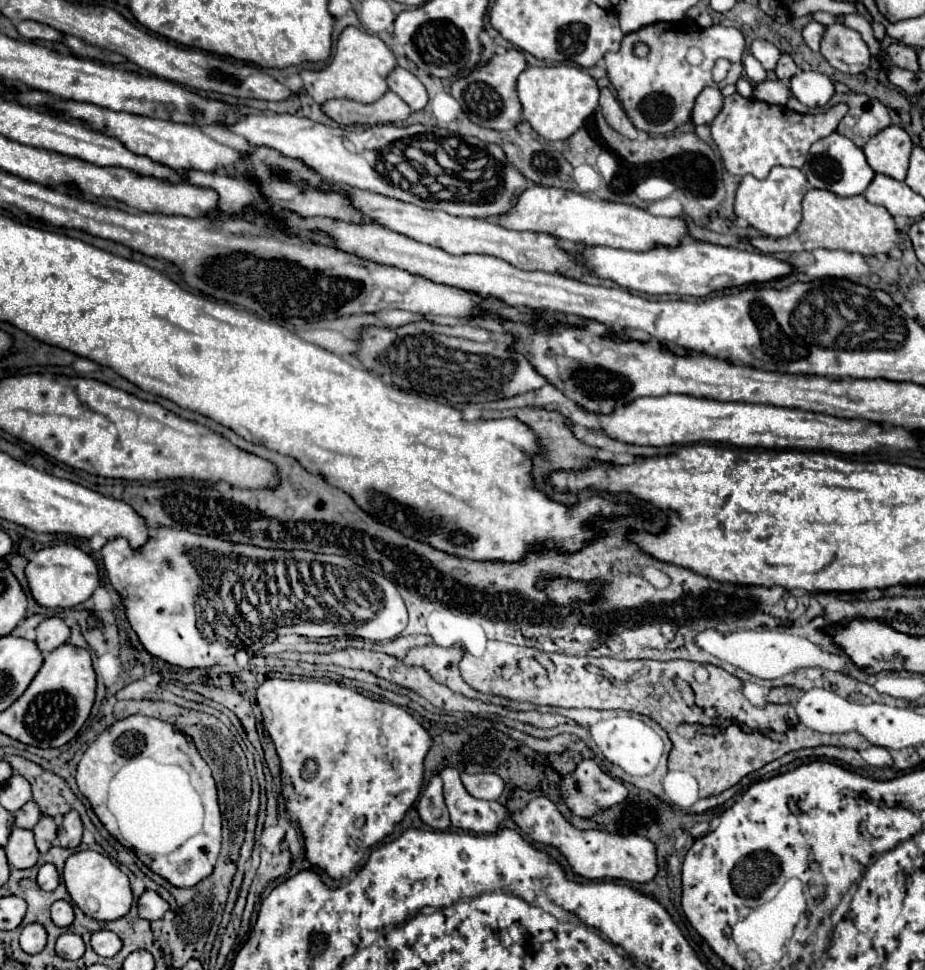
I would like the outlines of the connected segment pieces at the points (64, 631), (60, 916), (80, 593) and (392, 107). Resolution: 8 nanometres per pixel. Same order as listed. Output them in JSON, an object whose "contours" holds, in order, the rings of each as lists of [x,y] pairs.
{"contours":[[[[50,617],[50,619],[44,619],[38,629],[36,629],[36,643],[40,645],[40,649],[44,653],[50,653],[54,651],[56,647],[64,645],[70,637],[70,627],[64,623],[64,619],[60,617]]],[[[56,901],[50,911],[52,911],[52,921],[58,927],[68,927],[74,921],[74,911],[68,901]]],[[[54,545],[54,547],[40,549],[36,553],[36,557],[28,563],[26,577],[30,583],[32,597],[40,605],[50,607],[50,609],[74,607],[74,605],[84,603],[100,583],[96,563],[92,561],[92,557],[88,553],[84,553],[76,545]]],[[[392,91],[372,105],[360,105],[358,101],[332,99],[322,105],[322,111],[340,125],[384,125],[402,123],[410,117],[412,109]]]]}

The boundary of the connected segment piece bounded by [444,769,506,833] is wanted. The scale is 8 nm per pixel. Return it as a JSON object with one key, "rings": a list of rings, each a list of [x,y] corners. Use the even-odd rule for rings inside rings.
{"rings":[[[444,769],[444,787],[446,787],[446,807],[450,811],[450,821],[452,827],[456,829],[466,829],[466,831],[476,831],[476,833],[492,833],[500,827],[502,819],[506,817],[506,809],[498,803],[498,801],[484,801],[484,799],[476,799],[472,797],[462,781],[460,781],[460,773],[456,769]]]}

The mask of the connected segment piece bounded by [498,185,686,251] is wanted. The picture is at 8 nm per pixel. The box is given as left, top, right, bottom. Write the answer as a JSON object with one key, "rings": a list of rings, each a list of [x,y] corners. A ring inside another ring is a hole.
{"rings":[[[530,185],[518,197],[516,205],[498,217],[498,225],[514,231],[548,233],[556,239],[570,243],[582,243],[592,247],[604,245],[630,251],[644,251],[656,245],[676,245],[676,241],[686,235],[686,225],[678,217],[656,217],[634,205],[598,201],[576,191],[544,185]]]}

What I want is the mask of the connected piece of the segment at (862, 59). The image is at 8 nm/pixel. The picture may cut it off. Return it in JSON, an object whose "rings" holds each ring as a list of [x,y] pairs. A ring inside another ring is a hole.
{"rings":[[[840,23],[826,29],[820,53],[842,73],[864,73],[872,57],[862,35]]]}

